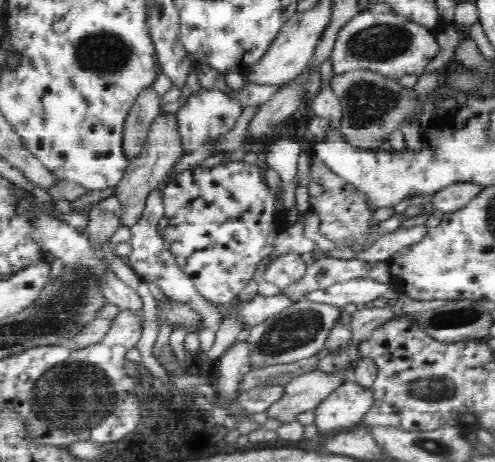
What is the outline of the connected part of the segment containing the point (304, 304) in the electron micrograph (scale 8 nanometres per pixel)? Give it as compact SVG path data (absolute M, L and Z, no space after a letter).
M307 298L290 303L284 310L266 318L264 322L253 326L244 340L248 347L248 365L254 370L267 366L291 363L318 354L324 350L330 328L340 316L340 309L334 306L320 304Z

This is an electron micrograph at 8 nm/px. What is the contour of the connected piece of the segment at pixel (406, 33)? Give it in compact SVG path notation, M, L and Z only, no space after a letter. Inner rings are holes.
M362 10L339 32L331 61L335 75L350 71L370 71L396 81L406 74L421 76L438 52L439 47L434 34L415 22L406 20L396 13L375 15Z

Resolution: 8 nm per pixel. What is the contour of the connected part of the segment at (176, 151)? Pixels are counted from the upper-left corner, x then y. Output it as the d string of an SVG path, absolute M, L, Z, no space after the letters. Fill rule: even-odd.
M160 114L154 121L154 124L152 124L146 146L143 146L138 156L129 159L129 165L126 167L122 180L115 186L115 194L121 203L119 227L132 228L141 220L145 209L145 201L149 196L148 192L152 188L162 185L162 181L166 180L168 172L170 172L183 154L183 145L181 144L174 115L163 116Z

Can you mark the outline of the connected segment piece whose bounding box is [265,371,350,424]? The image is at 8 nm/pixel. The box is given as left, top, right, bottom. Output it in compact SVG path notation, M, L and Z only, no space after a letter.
M314 371L294 377L285 384L284 395L265 411L267 420L295 422L304 412L316 409L347 375L350 374Z

